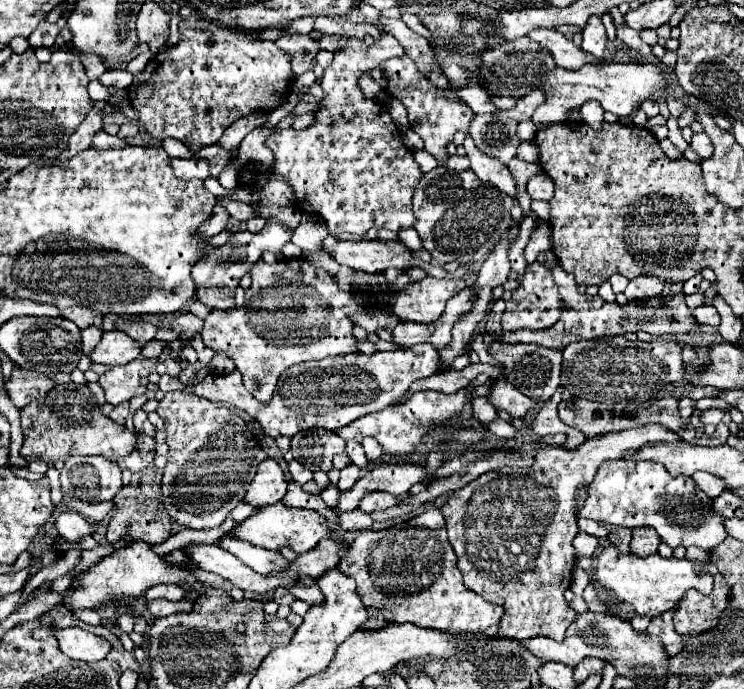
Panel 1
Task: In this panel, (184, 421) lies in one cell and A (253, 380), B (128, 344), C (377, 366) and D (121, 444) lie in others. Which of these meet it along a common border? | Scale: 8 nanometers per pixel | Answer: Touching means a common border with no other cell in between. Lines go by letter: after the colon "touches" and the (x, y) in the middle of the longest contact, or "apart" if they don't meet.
A: apart
B: apart
C: touches (204, 398)
D: apart

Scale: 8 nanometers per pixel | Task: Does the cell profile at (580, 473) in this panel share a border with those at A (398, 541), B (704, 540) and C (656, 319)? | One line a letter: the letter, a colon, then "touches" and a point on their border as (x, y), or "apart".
A: touches (461, 574)
B: touches (600, 465)
C: apart

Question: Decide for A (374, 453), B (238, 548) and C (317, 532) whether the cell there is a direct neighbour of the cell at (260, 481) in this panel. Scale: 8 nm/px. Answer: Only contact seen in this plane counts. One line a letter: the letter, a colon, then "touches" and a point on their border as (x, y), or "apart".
A: apart
B: apart
C: touches (268, 504)

